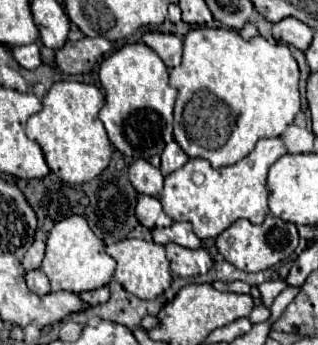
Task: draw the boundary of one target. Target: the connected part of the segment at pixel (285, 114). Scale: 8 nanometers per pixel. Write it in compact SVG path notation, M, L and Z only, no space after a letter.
M199 27L199 29L191 29L191 31L183 37L183 61L181 61L181 65L169 71L169 85L175 87L177 93L179 93L179 95L177 95L177 103L175 103L175 131L173 131L175 141L179 143L179 147L181 147L189 157L207 159L213 169L225 167L225 165L233 165L233 163L241 161L243 157L247 157L247 155L253 151L255 143L257 143L261 137L279 137L279 135L283 135L283 131L287 129L287 125L293 123L295 115L297 115L299 109L301 109L301 103L299 103L299 89L297 89L297 85L299 85L299 67L297 67L297 61L295 61L293 55L291 55L289 47L283 45L283 43L269 43L269 41L267 41L265 37L261 37L261 35L253 37L251 41L245 41L245 39L241 39L241 35L239 35L237 31L233 31L233 29L221 29L221 27L219 27L219 29L207 29L207 27L205 27L205 29L201 29L201 27Z

